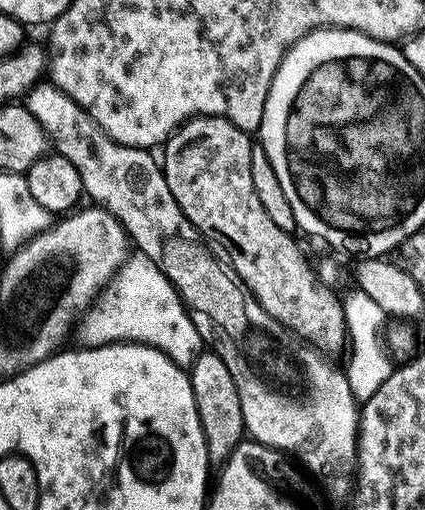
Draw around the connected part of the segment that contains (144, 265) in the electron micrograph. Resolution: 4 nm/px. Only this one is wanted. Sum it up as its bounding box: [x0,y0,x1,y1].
[80,252,203,367]

